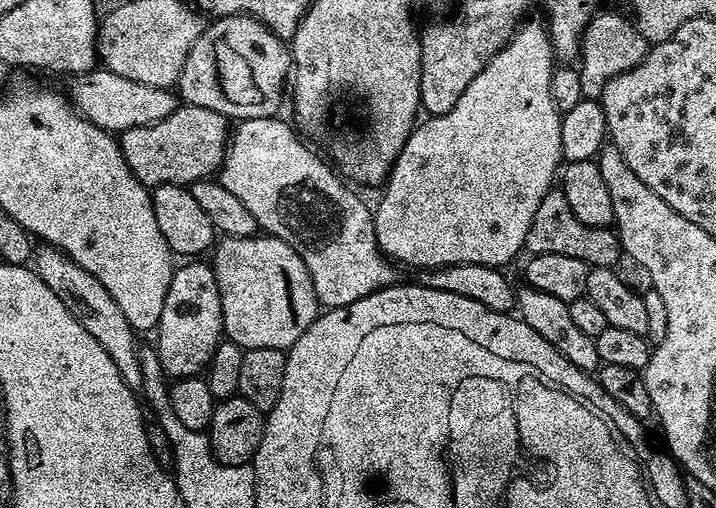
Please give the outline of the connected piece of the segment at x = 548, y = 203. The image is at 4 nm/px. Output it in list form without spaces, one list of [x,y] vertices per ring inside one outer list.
[[[560,190],[550,191],[546,198],[542,198],[534,214],[534,222],[530,222],[524,248],[532,254],[567,254],[570,258],[578,258],[578,262],[589,268],[616,268],[622,260],[620,237],[615,231],[611,227],[595,228],[578,222],[578,218],[574,218],[574,210],[570,210],[570,202],[566,202]]]

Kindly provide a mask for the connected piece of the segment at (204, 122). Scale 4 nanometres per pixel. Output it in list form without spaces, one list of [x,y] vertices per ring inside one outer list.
[[[183,103],[162,121],[150,126],[132,127],[121,133],[118,139],[127,165],[145,187],[164,184],[190,186],[194,181],[209,179],[223,167],[230,142],[230,121],[215,110]]]

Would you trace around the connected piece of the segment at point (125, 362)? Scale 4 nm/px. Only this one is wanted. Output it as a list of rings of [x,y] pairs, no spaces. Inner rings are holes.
[[[37,247],[34,252],[34,271],[46,286],[50,286],[50,290],[54,290],[54,294],[58,294],[58,298],[62,298],[62,306],[66,306],[66,310],[78,318],[86,334],[90,334],[90,338],[94,338],[94,342],[98,342],[98,346],[110,354],[114,366],[118,366],[118,374],[122,374],[125,382],[134,390],[143,389],[140,348],[136,344],[138,336],[130,322],[126,322],[126,314],[118,310],[118,302],[110,298],[110,290],[106,290],[106,286],[102,286],[102,282],[98,282],[90,270],[82,270],[82,266],[78,266],[78,262],[71,260],[60,248]]]

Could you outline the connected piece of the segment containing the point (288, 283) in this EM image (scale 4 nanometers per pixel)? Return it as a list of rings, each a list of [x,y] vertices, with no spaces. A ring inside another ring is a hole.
[[[271,234],[246,237],[224,236],[215,245],[211,256],[210,263],[218,282],[218,294],[222,298],[224,336],[241,349],[287,350],[294,342],[298,342],[298,338],[302,338],[304,331],[316,320],[318,301],[314,294],[312,275],[306,270],[304,259],[289,244],[282,242],[279,236]]]

